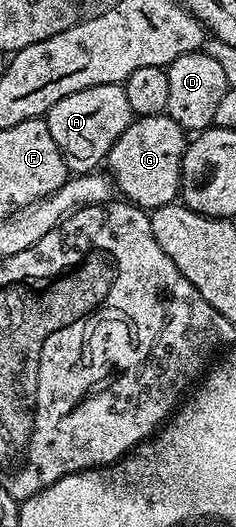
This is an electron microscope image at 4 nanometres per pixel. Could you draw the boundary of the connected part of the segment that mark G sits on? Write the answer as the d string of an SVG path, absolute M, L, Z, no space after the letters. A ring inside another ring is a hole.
M167 112L137 117L128 125L110 150L106 170L125 199L149 212L160 206L170 206L180 193L180 169L189 139L186 132Z

